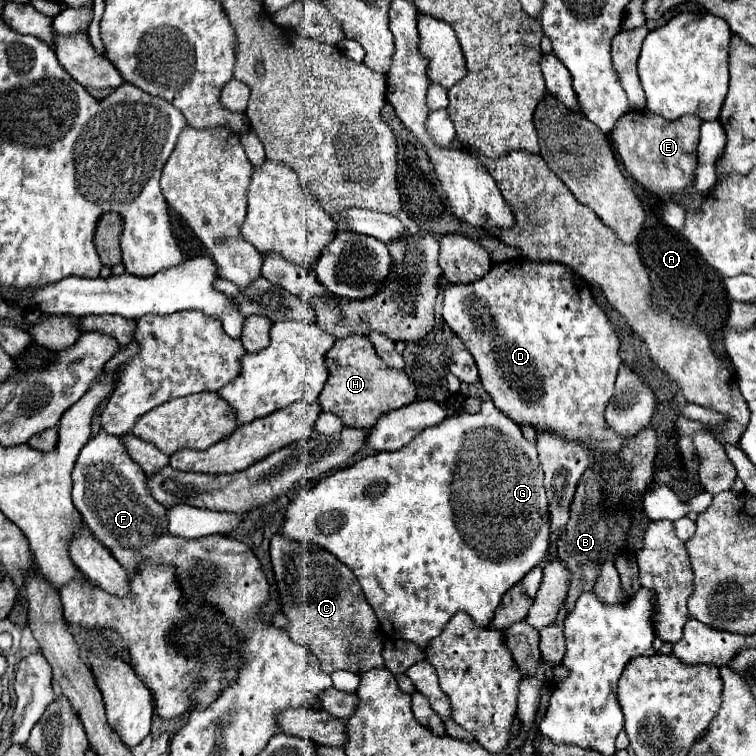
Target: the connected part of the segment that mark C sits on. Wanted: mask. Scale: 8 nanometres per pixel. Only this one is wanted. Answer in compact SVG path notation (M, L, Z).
M274 534L270 540L270 556L278 582L278 592L282 600L282 610L290 620L286 628L292 640L300 644L308 644L308 648L316 654L322 664L322 670L332 674L334 670L348 670L356 674L364 674L370 668L382 668L382 642L376 638L378 620L374 608L368 606L368 600L362 594L362 588L354 576L354 572L344 566L336 556L316 544L304 544L300 540L286 540L282 534Z

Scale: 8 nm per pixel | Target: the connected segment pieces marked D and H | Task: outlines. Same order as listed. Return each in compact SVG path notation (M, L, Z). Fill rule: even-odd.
M500 262L494 264L492 270L476 280L476 282L468 282L468 284L444 284L444 308L442 308L442 316L444 322L450 326L450 330L464 342L464 346L468 348L468 352L472 352L476 364L478 364L478 372L480 372L480 382L484 386L484 390L490 394L492 402L506 414L510 416L514 422L518 424L532 424L536 430L552 430L556 434L560 434L566 440L580 440L584 442L584 446L594 446L594 462L600 460L606 452L618 452L622 448L622 438L616 436L604 420L604 408L608 404L608 400L614 394L614 380L618 374L618 368L622 364L620 356L618 356L618 336L614 332L614 328L610 326L606 314L598 308L598 304L594 302L592 294L590 294L590 286L586 280L582 280L578 274L574 274L570 268L562 266L562 264L554 264L554 262Z
M352 334L334 342L332 350L326 354L328 380L320 392L318 404L322 410L334 412L348 428L372 428L378 416L412 404L416 400L414 382L406 376L404 370L388 368L384 360L376 354L370 340L362 334Z

